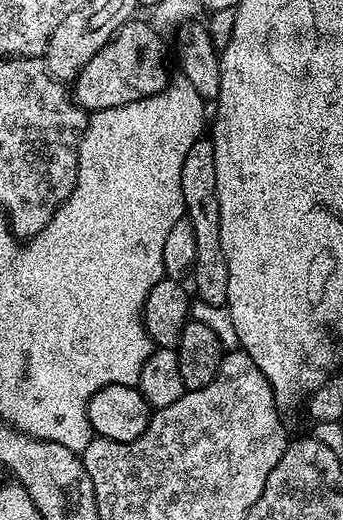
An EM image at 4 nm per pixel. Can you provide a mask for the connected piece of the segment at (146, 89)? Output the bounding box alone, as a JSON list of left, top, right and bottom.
[70,21,169,112]

